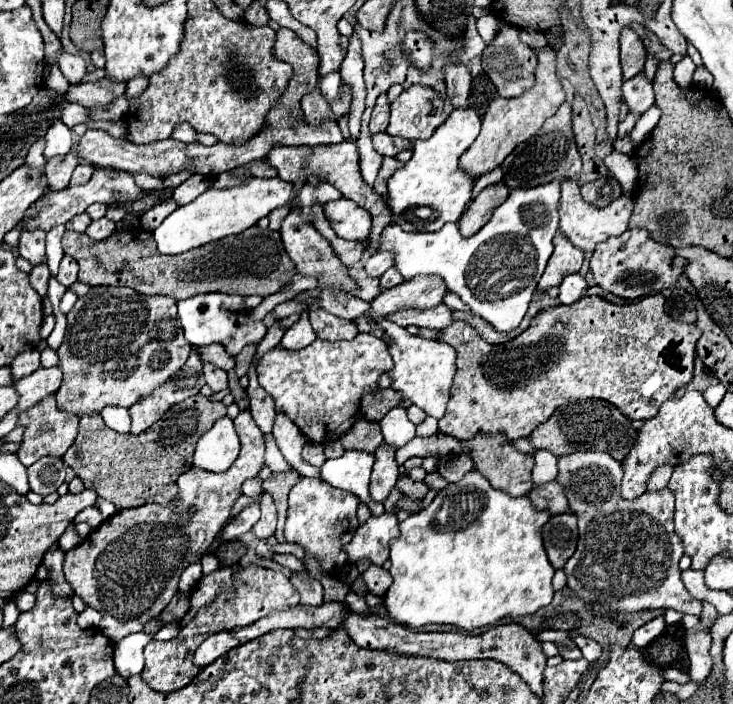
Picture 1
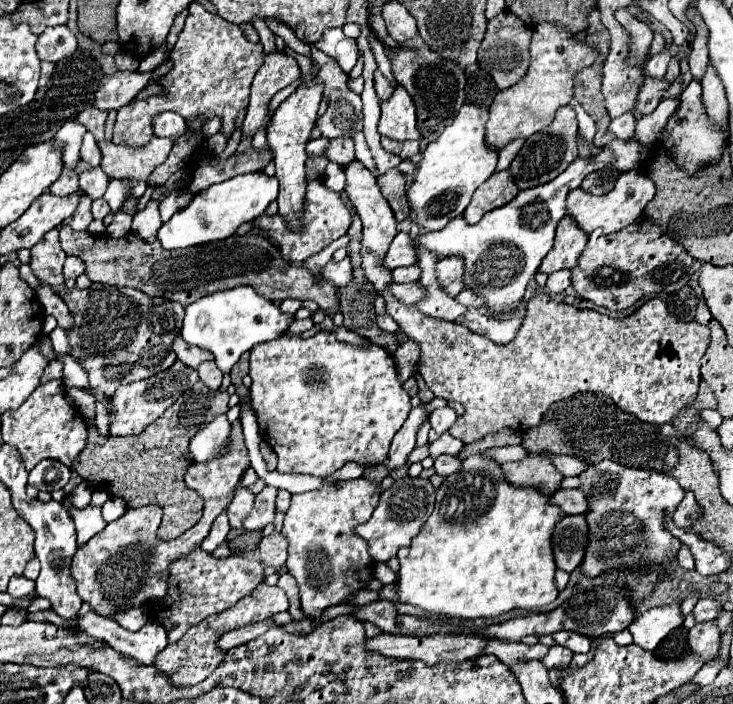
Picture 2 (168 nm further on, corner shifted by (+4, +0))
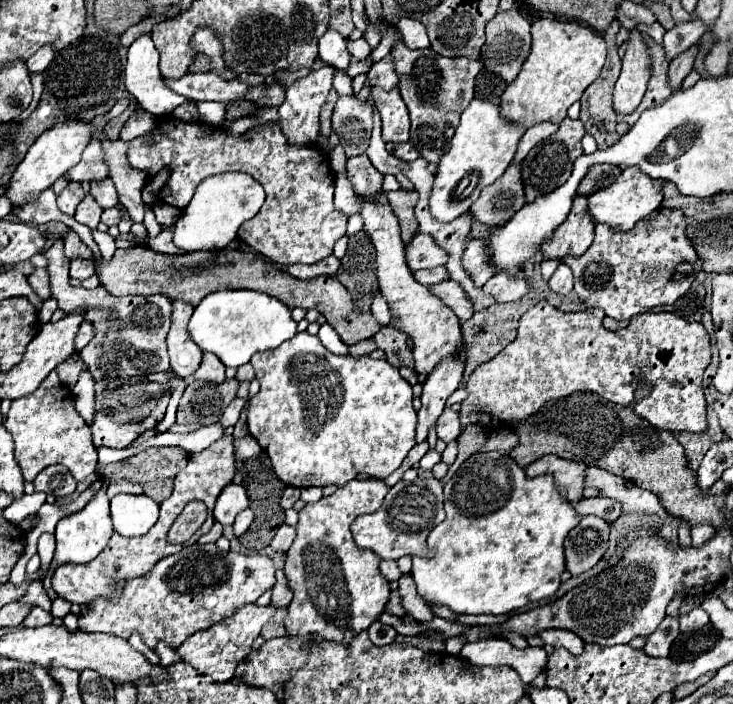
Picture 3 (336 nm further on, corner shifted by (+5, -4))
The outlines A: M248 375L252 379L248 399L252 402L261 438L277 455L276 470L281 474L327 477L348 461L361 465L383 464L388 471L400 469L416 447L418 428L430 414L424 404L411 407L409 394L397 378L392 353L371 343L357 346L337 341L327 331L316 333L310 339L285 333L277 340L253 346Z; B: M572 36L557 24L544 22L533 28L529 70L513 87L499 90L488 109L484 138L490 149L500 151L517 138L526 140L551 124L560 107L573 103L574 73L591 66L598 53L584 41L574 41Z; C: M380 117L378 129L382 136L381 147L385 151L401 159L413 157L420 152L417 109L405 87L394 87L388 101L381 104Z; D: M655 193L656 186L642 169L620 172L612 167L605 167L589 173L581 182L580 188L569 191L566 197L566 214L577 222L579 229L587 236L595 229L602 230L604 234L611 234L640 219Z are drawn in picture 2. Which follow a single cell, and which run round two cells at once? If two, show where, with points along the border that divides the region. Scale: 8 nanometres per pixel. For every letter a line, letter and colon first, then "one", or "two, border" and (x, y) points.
A: two, border (411, 407), (406, 418), (394, 433), (388, 445), (383, 463)
B: one
C: two, border (382, 136), (393, 139), (416, 140)
D: two, border (621, 172), (607, 192), (596, 195), (579, 188)

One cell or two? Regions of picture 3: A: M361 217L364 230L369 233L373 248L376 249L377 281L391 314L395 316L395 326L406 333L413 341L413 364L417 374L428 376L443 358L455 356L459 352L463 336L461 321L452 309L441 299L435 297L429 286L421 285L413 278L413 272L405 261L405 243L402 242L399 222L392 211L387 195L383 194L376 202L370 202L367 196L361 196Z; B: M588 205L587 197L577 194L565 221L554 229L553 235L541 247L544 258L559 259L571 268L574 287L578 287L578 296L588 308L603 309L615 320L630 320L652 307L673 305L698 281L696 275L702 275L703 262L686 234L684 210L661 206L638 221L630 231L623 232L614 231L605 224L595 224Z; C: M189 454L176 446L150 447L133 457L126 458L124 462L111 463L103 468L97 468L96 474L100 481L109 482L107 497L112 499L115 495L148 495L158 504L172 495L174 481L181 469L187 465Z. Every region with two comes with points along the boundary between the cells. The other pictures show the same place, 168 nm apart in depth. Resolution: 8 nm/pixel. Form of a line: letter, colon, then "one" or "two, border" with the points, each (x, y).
A: one
B: two, border (595, 224), (592, 242), (587, 249), (577, 257), (565, 255), (560, 259)
C: two, border (109, 483), (119, 478), (131, 480), (136, 482), (143, 489), (144, 493)

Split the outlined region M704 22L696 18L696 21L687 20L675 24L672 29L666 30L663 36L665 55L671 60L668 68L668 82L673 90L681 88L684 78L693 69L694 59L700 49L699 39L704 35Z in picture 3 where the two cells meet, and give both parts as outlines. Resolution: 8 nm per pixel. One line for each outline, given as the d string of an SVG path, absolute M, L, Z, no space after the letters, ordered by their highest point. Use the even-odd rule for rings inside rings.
M696 18L696 21L687 20L675 24L672 29L666 30L663 36L663 47L665 47L665 55L667 59L672 60L679 57L684 51L696 44L704 35L704 22Z
M697 42L691 45L691 48L684 51L679 57L671 60L668 68L668 82L673 90L681 88L684 78L686 78L690 70L693 69L692 65L694 65L694 59L696 59L699 49L700 43Z

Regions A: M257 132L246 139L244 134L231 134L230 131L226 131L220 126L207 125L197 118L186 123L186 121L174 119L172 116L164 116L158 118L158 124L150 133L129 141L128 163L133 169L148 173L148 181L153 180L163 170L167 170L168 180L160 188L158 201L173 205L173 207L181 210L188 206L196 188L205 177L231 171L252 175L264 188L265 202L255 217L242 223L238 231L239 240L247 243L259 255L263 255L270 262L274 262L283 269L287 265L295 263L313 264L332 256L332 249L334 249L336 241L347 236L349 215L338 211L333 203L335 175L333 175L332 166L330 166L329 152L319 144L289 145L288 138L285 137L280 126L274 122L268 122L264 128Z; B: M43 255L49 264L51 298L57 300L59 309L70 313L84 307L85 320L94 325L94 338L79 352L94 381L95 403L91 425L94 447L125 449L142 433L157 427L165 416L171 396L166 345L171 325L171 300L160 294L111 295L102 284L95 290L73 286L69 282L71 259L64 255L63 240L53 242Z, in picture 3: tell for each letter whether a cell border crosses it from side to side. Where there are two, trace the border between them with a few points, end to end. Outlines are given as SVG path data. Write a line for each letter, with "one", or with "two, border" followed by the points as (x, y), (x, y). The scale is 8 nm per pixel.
A: one
B: two, border (166, 372), (159, 371), (122, 379), (101, 379), (94, 382)

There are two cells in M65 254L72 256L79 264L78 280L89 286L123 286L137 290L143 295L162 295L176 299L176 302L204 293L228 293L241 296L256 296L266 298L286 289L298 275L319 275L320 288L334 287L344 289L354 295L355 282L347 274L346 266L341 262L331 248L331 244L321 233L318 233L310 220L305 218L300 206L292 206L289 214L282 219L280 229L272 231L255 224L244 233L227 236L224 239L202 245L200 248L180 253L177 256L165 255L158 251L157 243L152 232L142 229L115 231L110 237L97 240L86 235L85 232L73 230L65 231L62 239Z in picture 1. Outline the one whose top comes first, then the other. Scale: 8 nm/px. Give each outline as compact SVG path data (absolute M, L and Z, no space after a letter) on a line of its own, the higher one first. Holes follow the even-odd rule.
M292 206L289 214L282 219L280 229L282 243L289 258L295 262L298 275L319 275L320 288L334 287L344 289L345 292L354 295L355 282L347 274L346 266L341 262L336 253L331 248L331 244L321 233L318 233L310 220L305 218L300 210L300 206Z
M255 224L244 233L227 236L224 239L202 245L200 248L180 253L177 256L165 255L158 251L157 243L152 232L142 229L115 231L110 237L97 240L86 235L85 232L73 230L65 231L62 239L65 254L72 256L79 264L78 280L89 286L123 286L137 290L143 295L162 295L176 299L176 302L204 293L228 293L241 296L256 296L266 298L286 289L298 272L295 262L289 258L282 243L279 231L262 228Z

